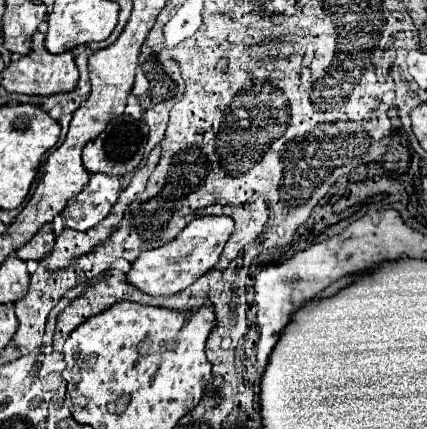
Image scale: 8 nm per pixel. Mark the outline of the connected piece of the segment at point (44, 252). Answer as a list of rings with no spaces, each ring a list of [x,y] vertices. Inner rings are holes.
[[[49,223],[49,225],[43,225],[41,231],[27,245],[23,245],[17,251],[17,257],[23,261],[29,261],[29,259],[41,261],[43,257],[49,255],[49,251],[53,251],[53,247],[55,247],[55,233],[53,233],[53,227]]]

